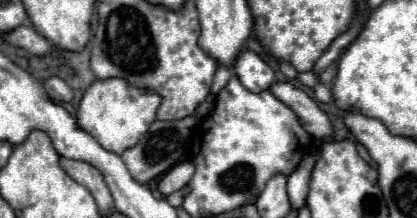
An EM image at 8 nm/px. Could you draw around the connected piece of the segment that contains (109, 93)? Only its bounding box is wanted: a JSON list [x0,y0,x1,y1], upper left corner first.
[76,78,160,154]

